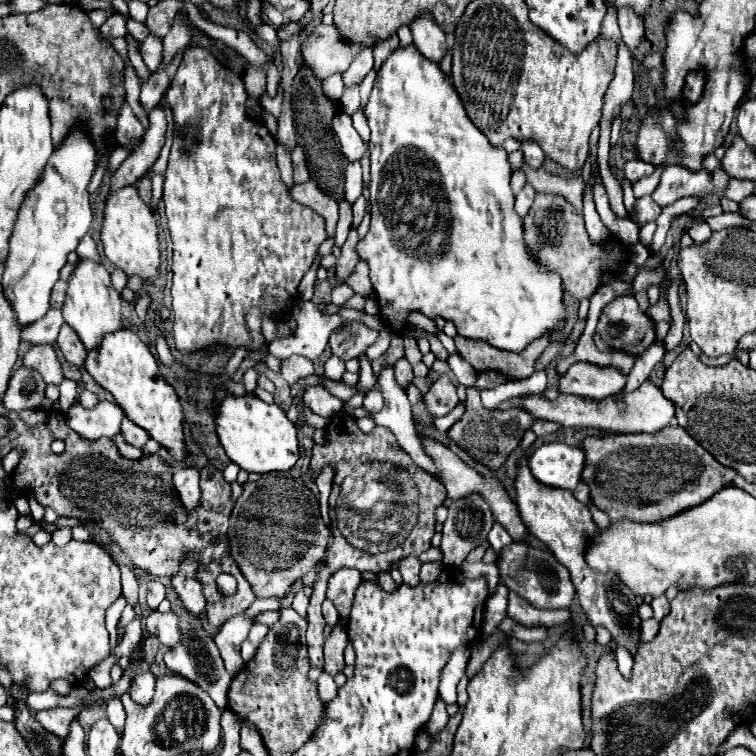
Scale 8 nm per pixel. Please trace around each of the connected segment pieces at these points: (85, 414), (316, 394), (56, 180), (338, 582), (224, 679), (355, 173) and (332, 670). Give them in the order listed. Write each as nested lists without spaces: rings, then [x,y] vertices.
[[[102,401],[94,409],[84,409],[76,403],[66,411],[68,425],[84,439],[114,437],[120,431],[124,417],[124,411],[112,401]]]
[[[314,385],[304,391],[304,405],[308,405],[320,417],[332,417],[334,413],[338,413],[342,409],[344,403],[338,397],[330,395],[324,387]]]
[[[78,119],[62,143],[50,155],[42,177],[28,191],[10,237],[10,251],[4,271],[4,295],[14,305],[20,325],[38,321],[50,309],[50,291],[58,281],[60,269],[66,265],[66,255],[74,251],[92,223],[88,185],[96,171],[96,143],[82,119]]]
[[[340,569],[332,575],[332,579],[328,581],[328,593],[326,597],[332,599],[332,603],[336,605],[340,619],[348,619],[350,615],[350,607],[354,601],[354,591],[360,585],[360,571],[356,569]]]
[[[180,607],[176,611],[178,619],[180,619],[180,627],[184,631],[184,637],[182,637],[182,643],[172,647],[166,655],[164,655],[164,663],[178,675],[194,681],[198,687],[202,687],[204,691],[208,691],[208,695],[214,699],[214,703],[224,709],[228,707],[228,683],[232,683],[230,675],[226,673],[224,669],[224,663],[222,663],[222,657],[218,653],[218,647],[214,645],[214,639],[212,635],[202,627],[200,619],[190,615],[184,607]]]
[[[360,161],[346,167],[346,201],[354,203],[362,195],[362,165]]]
[[[340,621],[330,637],[324,643],[324,671],[330,675],[336,675],[338,671],[344,669],[344,647],[348,645],[348,633],[346,633],[346,625]]]

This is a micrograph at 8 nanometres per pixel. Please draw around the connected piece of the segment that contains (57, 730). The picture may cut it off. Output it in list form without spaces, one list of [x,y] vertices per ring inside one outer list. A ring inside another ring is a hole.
[[[64,707],[44,709],[44,711],[38,711],[38,713],[36,713],[38,723],[40,723],[46,731],[50,731],[50,733],[62,737],[62,739],[68,735],[68,725],[70,725],[70,721],[76,719],[76,717],[78,717],[78,711],[76,711],[76,709],[64,709]]]

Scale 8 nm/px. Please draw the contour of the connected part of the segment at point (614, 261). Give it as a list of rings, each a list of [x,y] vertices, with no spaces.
[[[536,193],[534,205],[524,217],[524,241],[530,255],[542,265],[556,271],[562,277],[564,295],[570,295],[574,301],[592,299],[598,291],[604,275],[614,275],[618,269],[632,259],[632,253],[626,245],[618,245],[618,239],[608,233],[606,243],[594,243],[586,231],[584,217],[574,211],[574,205],[560,195]]]

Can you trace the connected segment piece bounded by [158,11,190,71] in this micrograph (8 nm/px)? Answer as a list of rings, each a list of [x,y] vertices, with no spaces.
[[[180,11],[176,15],[176,21],[172,25],[172,31],[162,39],[162,43],[164,43],[164,59],[162,59],[162,65],[158,67],[158,71],[166,69],[172,63],[174,55],[180,53],[190,43],[190,35],[188,35],[188,29],[184,25],[184,15],[182,13],[186,13],[186,11]]]

